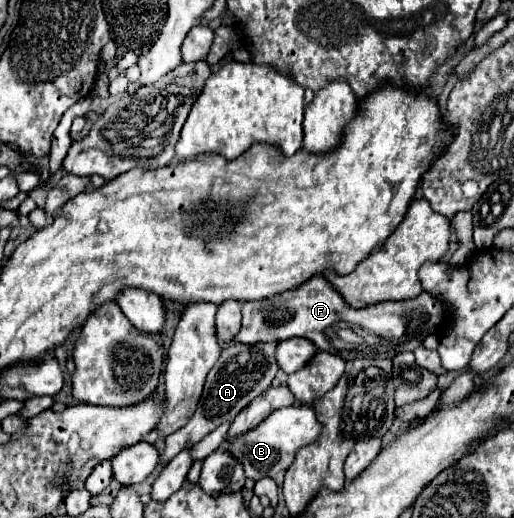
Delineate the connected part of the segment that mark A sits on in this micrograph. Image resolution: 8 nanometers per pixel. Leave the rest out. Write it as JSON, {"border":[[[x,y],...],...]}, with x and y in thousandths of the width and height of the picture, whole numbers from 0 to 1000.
{"border":[[[453,660],[449,668],[434,672],[426,695],[403,722],[399,749],[395,749],[379,799],[356,826],[348,826],[348,834],[321,846],[321,869],[309,880],[313,900],[329,896],[352,869],[375,865],[422,822],[449,815],[492,768],[500,768],[512,753],[519,753],[519,745],[527,745],[527,734],[535,730],[535,722],[543,714],[543,707],[535,703],[535,672],[539,672],[539,660],[535,664],[496,664],[496,668],[477,668],[477,664]]]}

